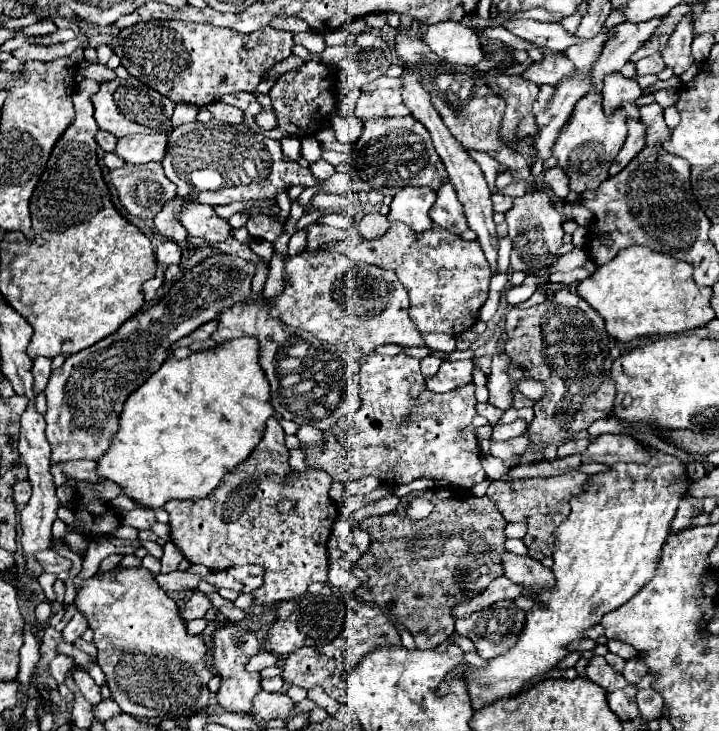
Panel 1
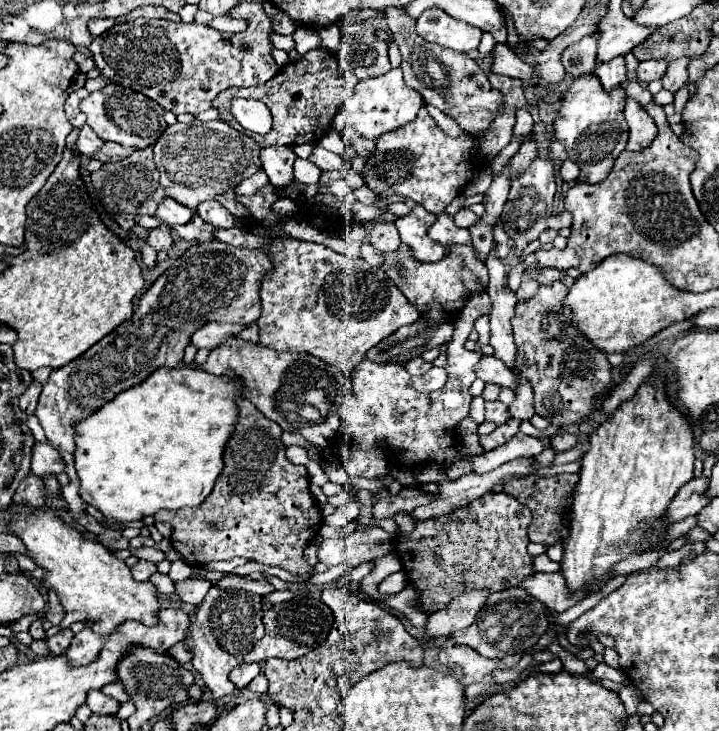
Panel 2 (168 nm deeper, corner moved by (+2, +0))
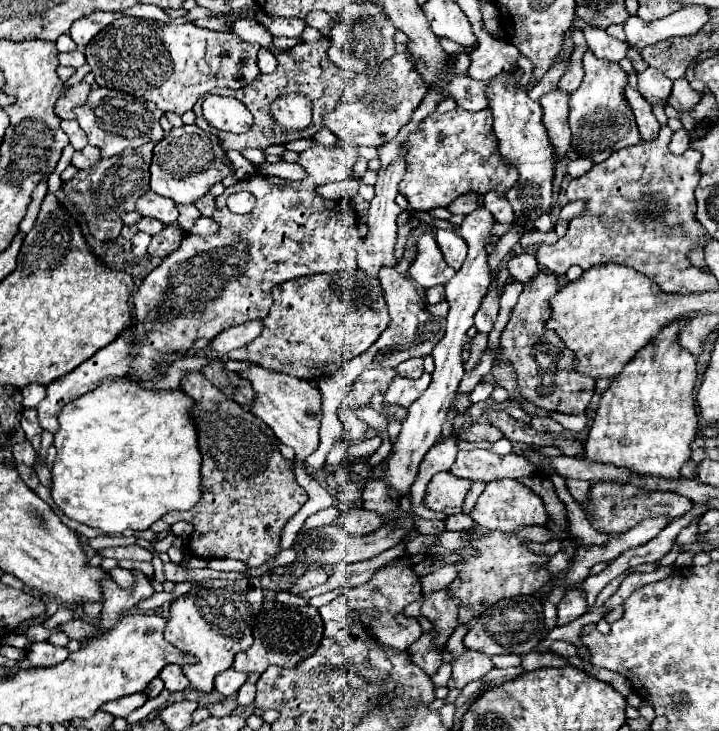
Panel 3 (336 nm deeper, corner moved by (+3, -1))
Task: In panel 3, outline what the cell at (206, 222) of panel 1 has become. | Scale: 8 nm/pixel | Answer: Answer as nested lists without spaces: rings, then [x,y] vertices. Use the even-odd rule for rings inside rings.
[[[147,192],[137,200],[137,212],[141,216],[157,218],[163,224],[171,224],[179,216],[179,212],[175,208],[175,202],[171,202],[169,198],[163,198],[163,196],[155,194],[155,192]]]

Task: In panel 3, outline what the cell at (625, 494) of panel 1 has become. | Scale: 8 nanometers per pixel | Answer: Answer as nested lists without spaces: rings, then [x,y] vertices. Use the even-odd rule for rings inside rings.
[[[687,320],[667,324],[635,358],[615,376],[603,392],[591,424],[585,456],[593,462],[625,466],[637,474],[675,480],[679,468],[691,458],[691,442],[697,434],[695,410],[695,356],[679,346],[679,332]]]

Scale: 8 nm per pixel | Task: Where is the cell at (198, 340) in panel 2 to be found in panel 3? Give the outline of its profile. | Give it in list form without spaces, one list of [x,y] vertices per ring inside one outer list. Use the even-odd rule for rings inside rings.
[[[251,320],[247,324],[235,326],[231,330],[223,330],[223,334],[215,336],[213,342],[209,344],[209,352],[211,352],[211,356],[225,358],[225,354],[229,350],[241,348],[241,346],[253,342],[261,332],[263,332],[263,320]]]

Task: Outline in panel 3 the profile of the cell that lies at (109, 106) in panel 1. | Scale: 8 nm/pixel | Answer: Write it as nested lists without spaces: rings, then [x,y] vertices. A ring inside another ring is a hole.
[[[91,90],[87,102],[73,112],[81,130],[87,134],[89,144],[101,148],[101,158],[111,158],[115,154],[121,154],[129,146],[137,148],[141,144],[159,142],[163,138],[163,130],[159,126],[159,118],[163,116],[163,112],[153,102],[147,102],[145,98],[135,98],[119,90]]]

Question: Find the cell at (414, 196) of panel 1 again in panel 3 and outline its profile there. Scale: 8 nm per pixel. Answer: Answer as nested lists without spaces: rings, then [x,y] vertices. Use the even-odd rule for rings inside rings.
[[[425,232],[419,238],[419,254],[415,262],[409,268],[409,276],[421,286],[445,286],[453,276],[455,270],[451,270],[433,238],[433,232]]]

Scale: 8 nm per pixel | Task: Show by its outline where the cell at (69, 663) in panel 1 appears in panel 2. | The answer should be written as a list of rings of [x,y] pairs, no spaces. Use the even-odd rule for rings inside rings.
[[[86,625],[78,635],[74,635],[70,647],[62,653],[64,657],[68,657],[70,665],[88,665],[92,661],[96,661],[96,655],[100,653],[106,639],[96,637],[96,633],[92,633],[90,625]]]

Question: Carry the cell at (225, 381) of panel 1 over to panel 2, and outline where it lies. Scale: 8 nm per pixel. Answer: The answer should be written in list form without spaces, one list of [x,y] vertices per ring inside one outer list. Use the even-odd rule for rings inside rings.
[[[160,367],[156,369],[156,373],[152,373],[152,377],[148,377],[146,381],[142,381],[140,385],[126,389],[124,393],[120,393],[120,397],[114,397],[104,409],[98,409],[92,417],[88,417],[86,421],[78,423],[78,435],[76,435],[76,453],[74,453],[74,467],[80,479],[80,497],[98,507],[106,517],[112,517],[114,521],[136,521],[142,519],[146,515],[154,515],[160,509],[182,509],[182,507],[196,507],[200,505],[208,493],[212,491],[216,479],[220,477],[222,469],[224,469],[224,451],[226,445],[234,433],[234,427],[240,419],[240,407],[236,405],[238,397],[244,397],[244,383],[240,377],[236,377],[234,371],[226,371],[222,377],[216,377],[208,371],[204,371],[202,367]]]

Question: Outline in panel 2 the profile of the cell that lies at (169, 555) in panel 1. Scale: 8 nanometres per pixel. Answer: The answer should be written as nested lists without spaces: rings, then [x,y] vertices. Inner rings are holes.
[[[154,573],[154,577],[152,577],[150,581],[158,587],[160,593],[164,593],[164,595],[174,593],[174,581],[172,581],[168,575],[164,575],[164,573]]]

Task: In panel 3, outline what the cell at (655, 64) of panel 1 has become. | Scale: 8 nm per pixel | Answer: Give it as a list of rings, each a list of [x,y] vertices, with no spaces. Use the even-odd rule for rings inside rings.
[[[647,68],[645,72],[639,74],[637,90],[649,100],[649,104],[667,106],[671,88],[673,88],[673,82],[669,78],[665,78],[665,74],[661,70]]]

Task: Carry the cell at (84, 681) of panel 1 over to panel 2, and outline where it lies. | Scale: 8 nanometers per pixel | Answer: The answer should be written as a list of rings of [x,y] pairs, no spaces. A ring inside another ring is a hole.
[[[92,689],[88,693],[88,697],[86,697],[86,705],[90,707],[92,713],[98,713],[98,715],[116,715],[120,703],[110,699],[110,697],[106,697],[102,691]]]

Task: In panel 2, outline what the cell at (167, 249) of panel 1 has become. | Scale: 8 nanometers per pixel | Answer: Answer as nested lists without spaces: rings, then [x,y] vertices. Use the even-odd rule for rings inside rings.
[[[160,225],[160,229],[152,229],[150,237],[146,239],[146,243],[150,247],[154,247],[156,251],[170,251],[172,245],[174,245],[172,235],[170,235],[170,227],[168,225]]]

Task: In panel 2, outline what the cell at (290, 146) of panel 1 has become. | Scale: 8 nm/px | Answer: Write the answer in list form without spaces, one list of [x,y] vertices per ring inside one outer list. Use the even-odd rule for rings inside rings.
[[[264,147],[262,153],[262,165],[266,175],[270,177],[270,183],[274,187],[290,185],[294,179],[294,161],[296,153],[292,147]]]

